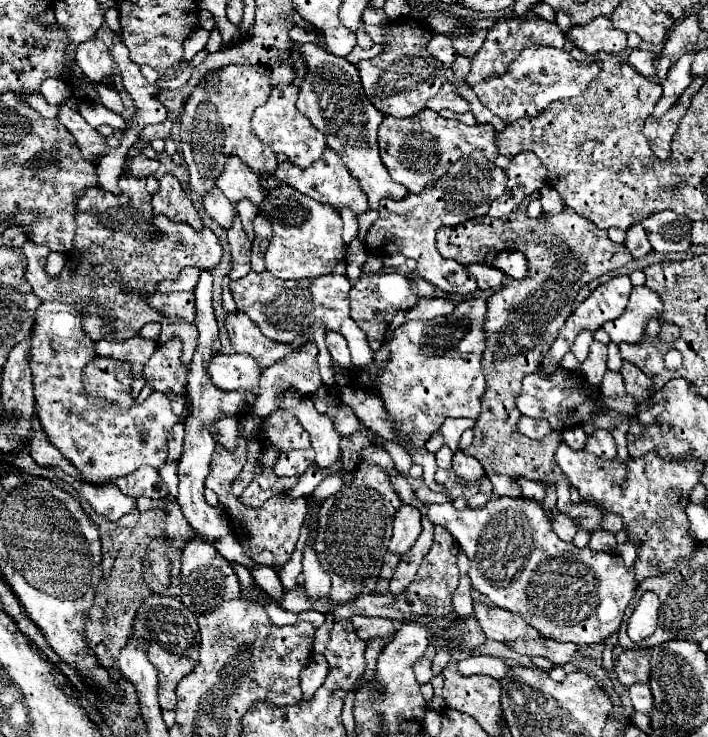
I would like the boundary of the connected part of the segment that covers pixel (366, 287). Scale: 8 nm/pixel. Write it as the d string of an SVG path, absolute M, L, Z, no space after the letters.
M372 273L372 275L362 275L358 279L358 283L350 289L350 313L352 313L352 319L358 323L358 327L366 333L372 351L378 351L382 347L384 331L386 331L388 323L392 321L392 317L402 309L414 307L416 299L418 297L412 291L410 281L404 275Z

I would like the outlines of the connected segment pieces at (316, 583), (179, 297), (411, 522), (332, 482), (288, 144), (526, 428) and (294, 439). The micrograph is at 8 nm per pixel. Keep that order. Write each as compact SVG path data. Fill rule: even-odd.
M312 547L304 549L302 557L302 575L304 575L304 591L308 599L324 599L330 595L330 577L328 573L320 567L318 557Z
M168 293L168 295L152 295L150 305L164 311L170 319L194 321L194 293Z
M402 505L400 511L396 513L394 519L394 535L390 539L390 553L394 555L404 555L412 549L412 545L418 541L420 533L422 533L422 523L420 523L422 515L416 507L408 507Z
M330 475L330 477L326 477L318 487L316 487L316 491L312 493L312 495L316 495L316 499L328 499L330 495L334 495L336 491L340 491L340 487L342 487L342 479L340 479L340 475Z
M294 83L292 85L276 85L268 97L268 103L256 107L256 111L252 115L252 131L264 145L272 147L274 153L284 153L292 165L310 167L312 161L316 161L316 159L320 159L320 155L324 155L326 139L298 111L298 107L296 107L298 93L300 93L300 87Z
M522 417L518 421L518 425L520 425L520 431L526 437L530 437L530 439L544 439L546 435L552 433L550 423L544 421L544 419L528 419L528 417Z
M276 409L266 419L268 425L268 443L280 451L292 449L310 449L310 435L296 423L296 417L288 411Z

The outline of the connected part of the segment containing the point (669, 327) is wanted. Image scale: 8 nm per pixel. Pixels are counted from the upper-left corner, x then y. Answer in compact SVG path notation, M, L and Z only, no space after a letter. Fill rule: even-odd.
M663 322L662 330L660 332L660 339L662 341L666 341L668 343L675 341L678 337L680 337L680 329L674 324Z

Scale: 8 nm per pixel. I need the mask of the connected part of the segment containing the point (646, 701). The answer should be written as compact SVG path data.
M634 683L634 685L630 685L628 691L630 691L630 699L632 699L634 709L650 715L650 711L652 711L652 693L650 693L650 687L642 685L642 683Z

